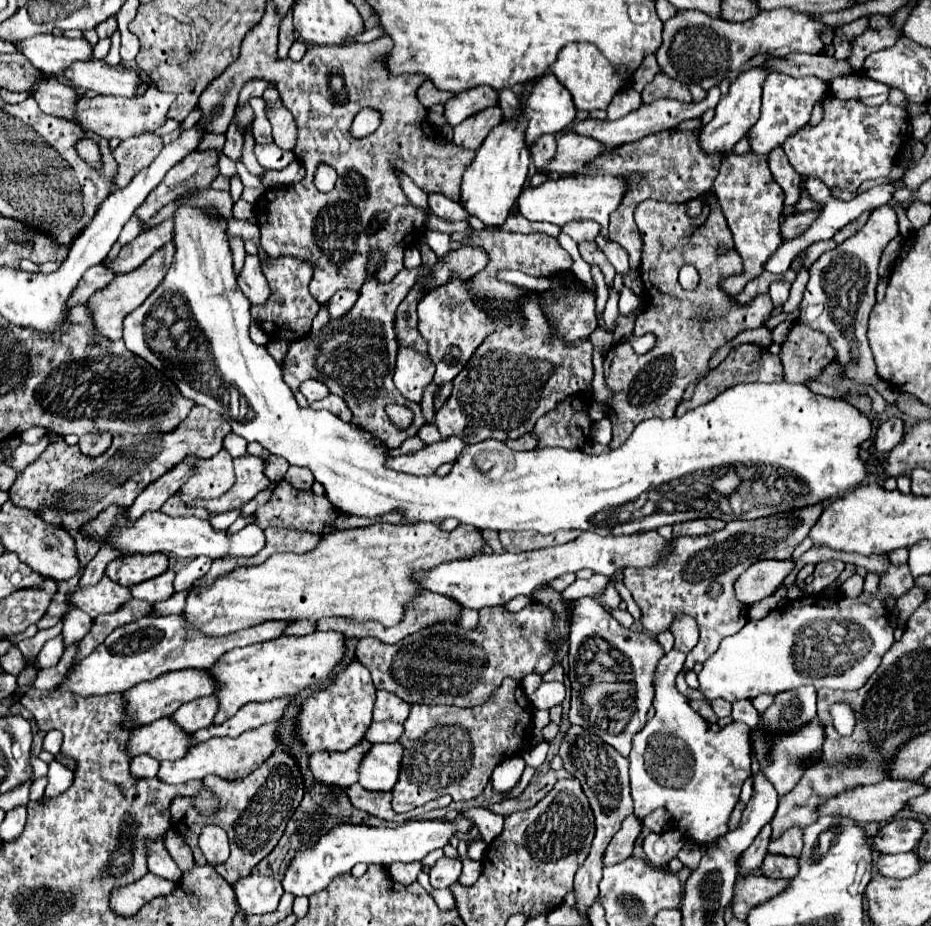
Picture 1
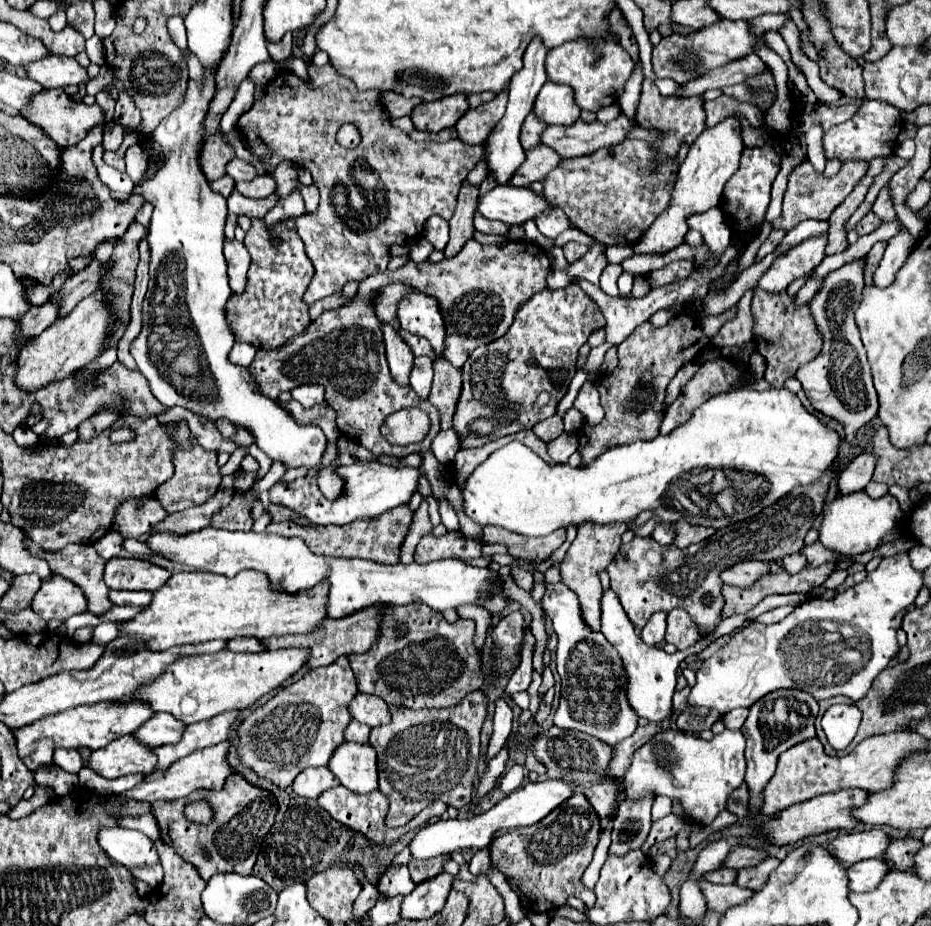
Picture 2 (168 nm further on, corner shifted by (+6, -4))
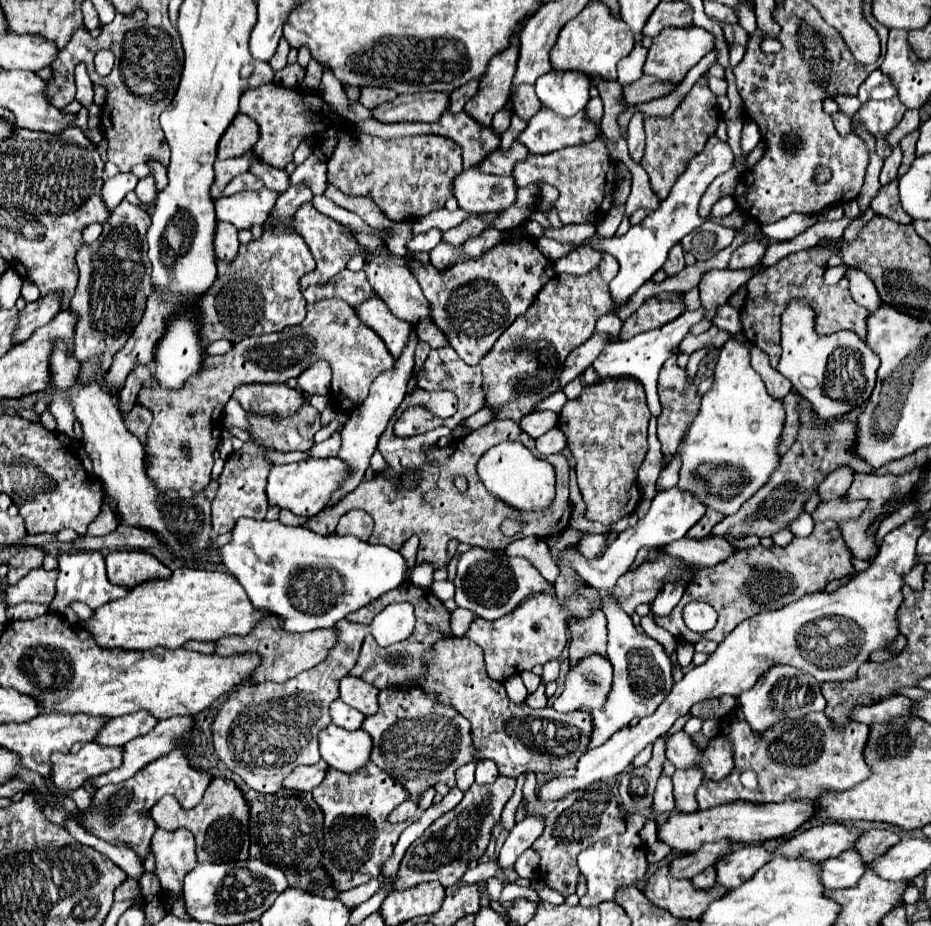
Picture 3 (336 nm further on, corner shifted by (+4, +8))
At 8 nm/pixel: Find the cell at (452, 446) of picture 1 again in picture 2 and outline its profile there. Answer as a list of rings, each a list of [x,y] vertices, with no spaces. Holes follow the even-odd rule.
[[[369,462],[369,464],[351,464],[345,468],[337,470],[337,476],[343,478],[343,492],[335,500],[327,500],[319,486],[317,478],[297,478],[293,482],[277,482],[269,490],[269,500],[273,504],[281,504],[301,516],[305,516],[311,524],[315,526],[327,526],[327,524],[349,524],[357,518],[373,518],[379,516],[395,506],[407,504],[417,488],[419,480],[419,468],[393,468],[387,464],[379,462]]]

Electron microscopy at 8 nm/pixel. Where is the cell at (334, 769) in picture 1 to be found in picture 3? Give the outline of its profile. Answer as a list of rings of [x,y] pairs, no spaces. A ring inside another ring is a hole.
[[[321,760],[313,766],[297,766],[283,782],[283,788],[291,788],[291,790],[303,790],[309,792],[313,788],[317,788],[327,772],[327,764]]]

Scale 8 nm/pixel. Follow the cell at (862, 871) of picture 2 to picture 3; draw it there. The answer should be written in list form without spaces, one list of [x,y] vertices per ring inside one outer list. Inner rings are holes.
[[[847,850],[837,858],[821,862],[821,882],[825,888],[851,888],[857,884],[861,874],[865,874],[865,860],[857,856],[857,850]]]

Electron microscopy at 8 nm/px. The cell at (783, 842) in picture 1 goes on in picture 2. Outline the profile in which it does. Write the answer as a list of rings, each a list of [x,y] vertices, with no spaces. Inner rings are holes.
[[[739,846],[739,848],[733,848],[725,862],[723,862],[723,868],[731,868],[731,870],[741,870],[741,868],[747,868],[751,864],[759,864],[759,860],[767,858],[763,850],[759,848],[747,848],[747,846]]]

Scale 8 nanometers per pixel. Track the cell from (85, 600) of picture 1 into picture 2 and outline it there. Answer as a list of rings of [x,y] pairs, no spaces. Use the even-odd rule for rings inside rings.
[[[51,576],[43,580],[39,592],[31,600],[31,608],[43,618],[67,620],[73,614],[87,610],[87,600],[79,586],[71,584],[61,576]]]

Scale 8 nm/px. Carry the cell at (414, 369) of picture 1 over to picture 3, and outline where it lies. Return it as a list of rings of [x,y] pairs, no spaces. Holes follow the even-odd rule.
[[[369,298],[355,310],[357,310],[357,316],[383,338],[387,350],[397,360],[397,356],[401,356],[401,348],[405,348],[409,340],[411,324],[397,320],[397,316],[393,316],[389,308],[385,308],[381,298]]]

